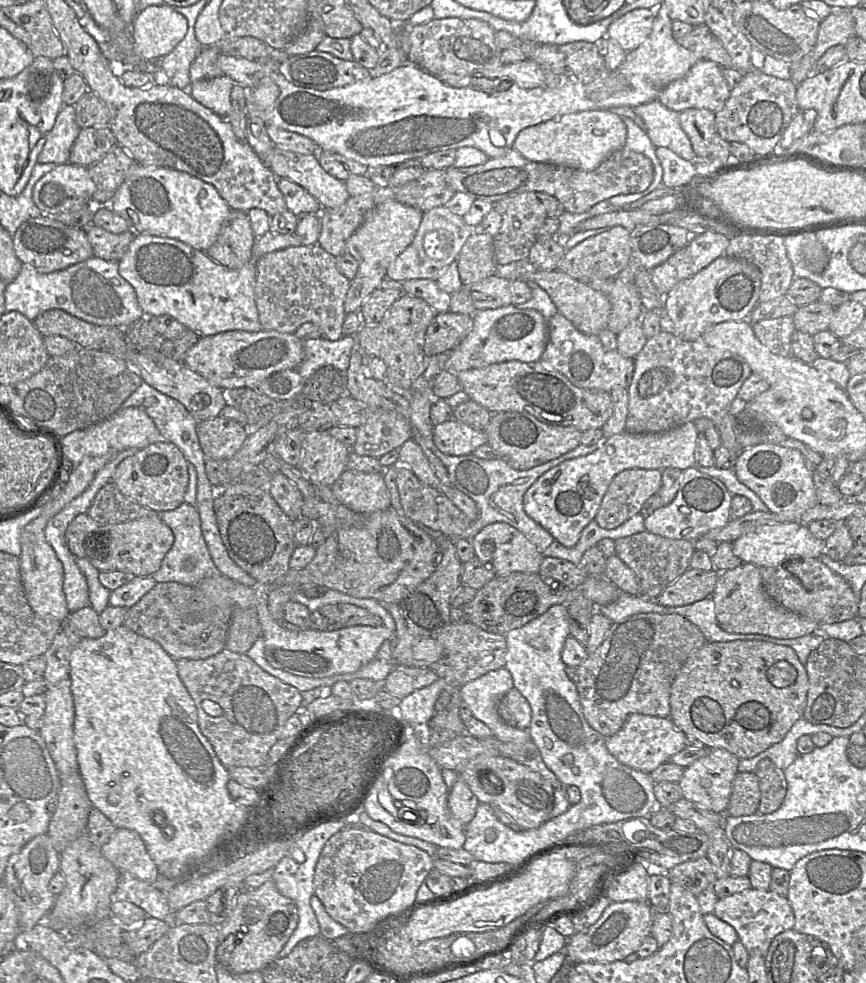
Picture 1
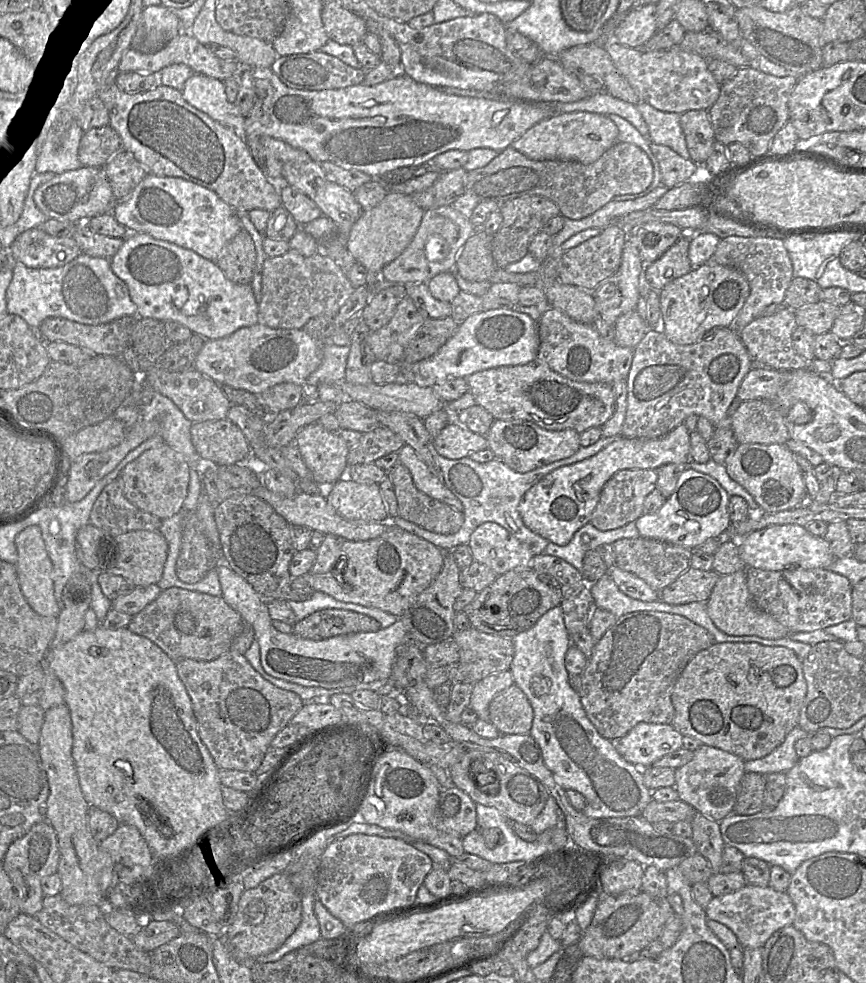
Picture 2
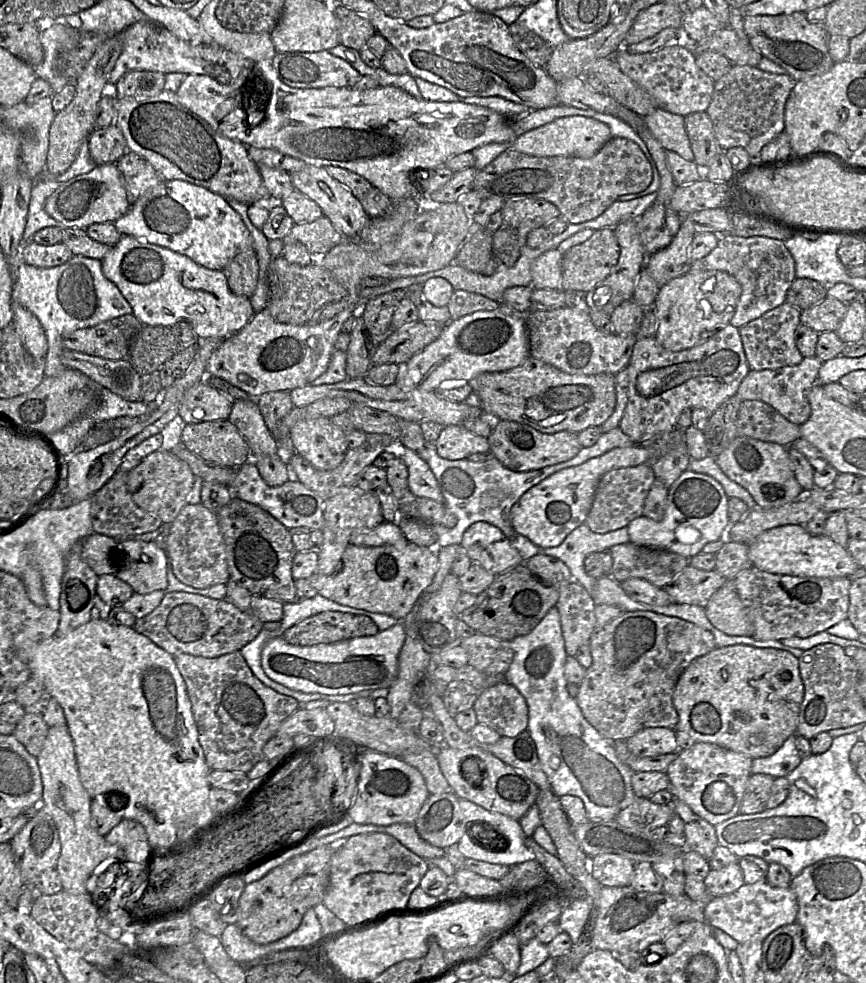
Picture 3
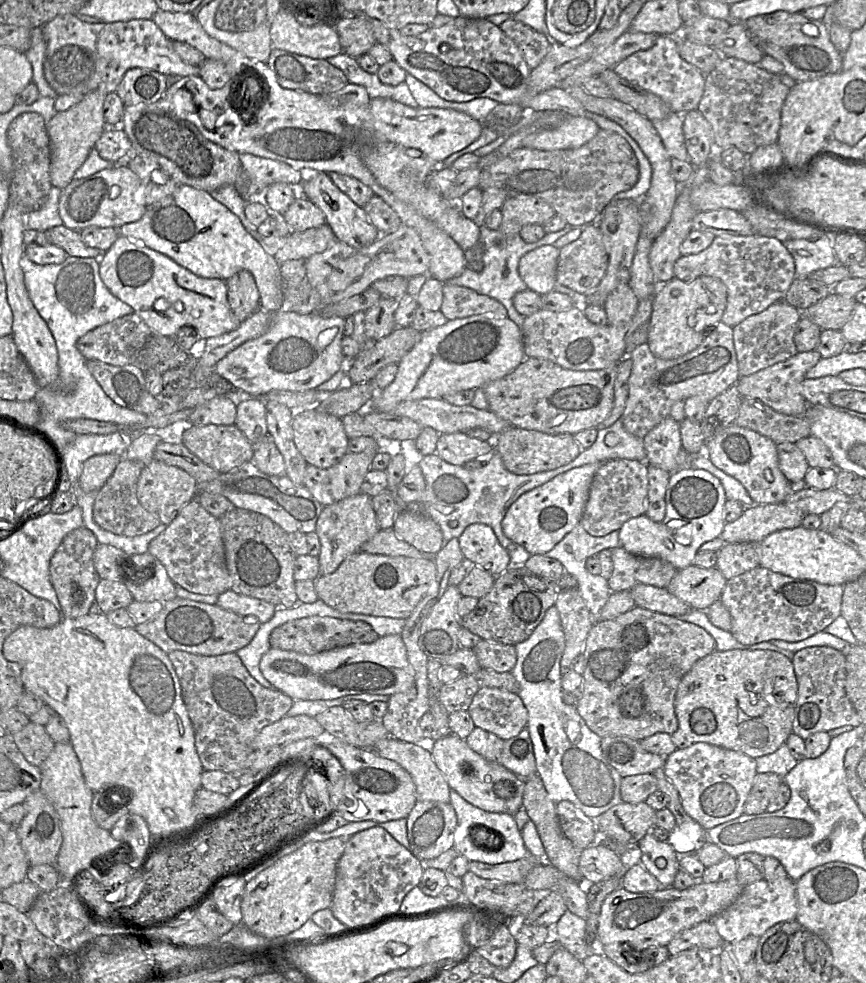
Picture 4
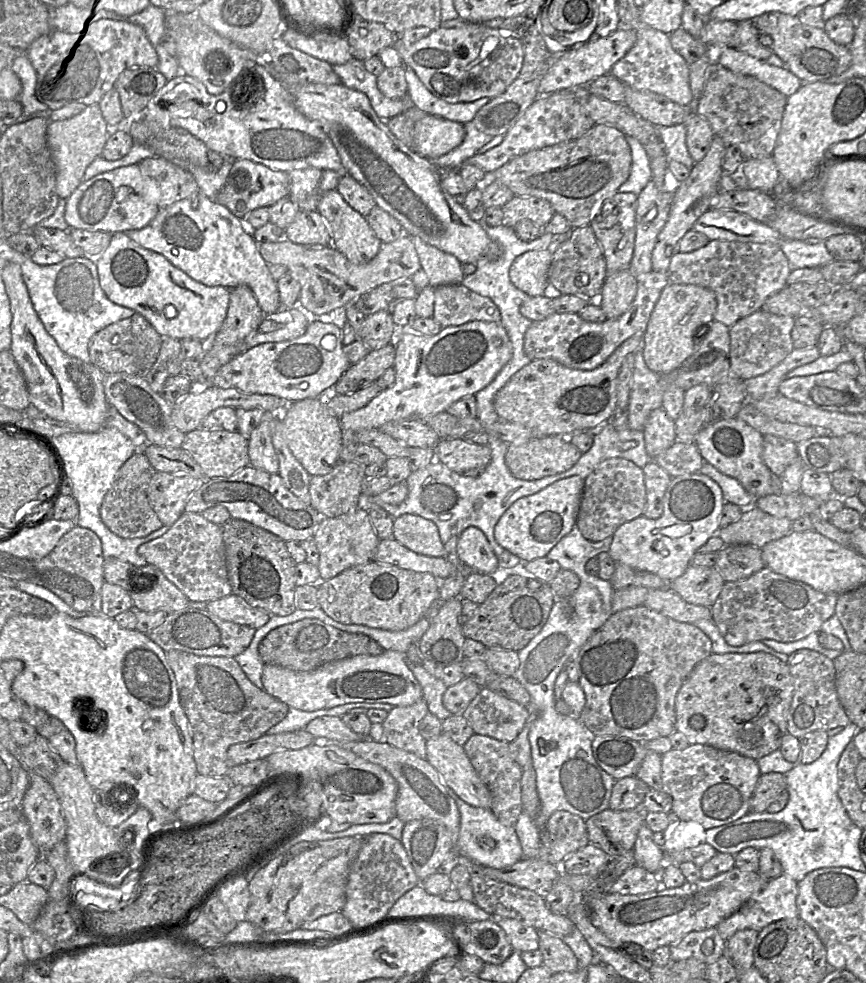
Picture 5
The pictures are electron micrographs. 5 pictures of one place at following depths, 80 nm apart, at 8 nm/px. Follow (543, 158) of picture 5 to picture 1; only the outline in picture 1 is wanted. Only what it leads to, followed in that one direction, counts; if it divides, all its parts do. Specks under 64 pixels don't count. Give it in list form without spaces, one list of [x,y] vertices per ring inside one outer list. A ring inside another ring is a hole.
[[[625,147],[613,152],[592,171],[530,161],[514,149],[503,156],[489,158],[484,164],[464,168],[451,166],[446,171],[447,182],[453,190],[463,192],[474,200],[485,200],[495,205],[520,193],[543,192],[557,198],[570,213],[586,212],[613,196],[642,192],[649,187],[653,177],[651,160]]]

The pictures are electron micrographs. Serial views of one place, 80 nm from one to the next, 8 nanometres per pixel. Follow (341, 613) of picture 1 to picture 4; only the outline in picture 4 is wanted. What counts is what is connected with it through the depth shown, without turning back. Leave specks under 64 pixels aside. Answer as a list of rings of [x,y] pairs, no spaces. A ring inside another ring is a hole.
[[[312,616],[290,621],[275,628],[270,635],[269,644],[270,649],[313,655],[356,644],[370,644],[375,642],[378,638],[377,633],[366,622]]]

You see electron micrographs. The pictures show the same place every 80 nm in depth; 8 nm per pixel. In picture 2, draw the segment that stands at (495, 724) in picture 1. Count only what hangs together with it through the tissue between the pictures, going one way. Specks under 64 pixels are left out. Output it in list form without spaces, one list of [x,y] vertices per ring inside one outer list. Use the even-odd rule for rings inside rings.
[[[509,670],[489,675],[473,684],[470,705],[478,719],[489,720],[489,704],[493,697],[514,684]]]

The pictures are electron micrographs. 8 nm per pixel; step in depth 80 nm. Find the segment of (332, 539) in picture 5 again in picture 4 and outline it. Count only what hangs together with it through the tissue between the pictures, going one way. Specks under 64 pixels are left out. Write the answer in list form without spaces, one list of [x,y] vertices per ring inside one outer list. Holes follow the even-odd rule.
[[[360,492],[354,496],[324,506],[315,529],[320,542],[320,553],[317,556],[319,575],[334,573],[349,555],[361,551],[362,545],[370,540],[379,530],[372,505],[372,497],[364,493]]]

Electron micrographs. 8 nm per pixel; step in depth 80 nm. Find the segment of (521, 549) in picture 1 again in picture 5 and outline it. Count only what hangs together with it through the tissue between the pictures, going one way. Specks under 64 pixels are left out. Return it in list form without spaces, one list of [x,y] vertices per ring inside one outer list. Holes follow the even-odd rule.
[[[473,526],[458,537],[457,556],[464,569],[499,576],[498,560],[484,533]]]

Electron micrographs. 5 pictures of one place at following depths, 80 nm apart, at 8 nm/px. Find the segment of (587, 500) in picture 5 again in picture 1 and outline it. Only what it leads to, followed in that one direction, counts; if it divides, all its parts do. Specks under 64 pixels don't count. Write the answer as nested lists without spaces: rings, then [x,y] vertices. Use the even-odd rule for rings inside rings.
[[[627,469],[610,482],[594,518],[601,528],[614,529],[640,513],[643,503],[661,485],[661,470]]]

